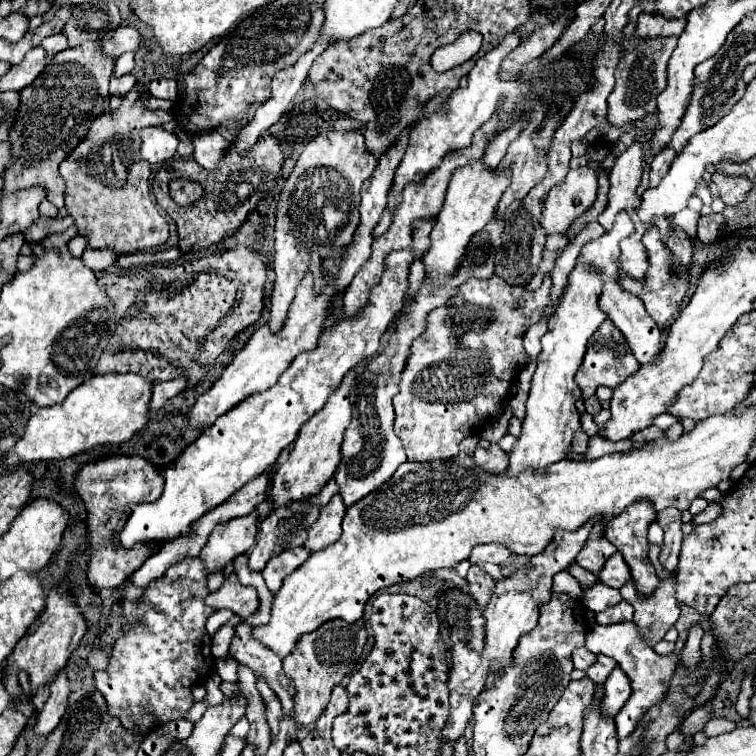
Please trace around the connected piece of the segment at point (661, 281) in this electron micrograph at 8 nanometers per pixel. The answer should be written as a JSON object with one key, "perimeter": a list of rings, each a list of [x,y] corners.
{"perimeter":[[[652,227],[646,231],[642,243],[648,251],[648,275],[646,275],[646,283],[636,283],[634,279],[628,279],[628,277],[622,277],[620,283],[626,291],[634,293],[636,297],[640,297],[644,301],[644,307],[654,321],[658,325],[665,324],[680,307],[680,301],[684,297],[684,293],[688,291],[688,273],[682,273],[682,277],[678,277],[678,281],[674,281],[674,277],[670,277],[670,253],[666,253],[662,241],[660,241],[660,231],[658,227]]]}

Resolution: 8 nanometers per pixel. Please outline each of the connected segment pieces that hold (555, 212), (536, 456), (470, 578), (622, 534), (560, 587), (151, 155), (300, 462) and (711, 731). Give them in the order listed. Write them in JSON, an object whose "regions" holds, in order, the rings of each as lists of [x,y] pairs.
{"regions":[[[[590,167],[570,169],[566,179],[558,183],[542,199],[544,233],[564,233],[578,215],[582,215],[596,199],[598,177]]],[[[622,211],[616,217],[612,231],[582,247],[578,263],[570,275],[570,287],[554,317],[548,321],[548,333],[542,337],[542,351],[538,355],[530,397],[526,401],[526,419],[522,423],[522,433],[510,453],[510,467],[506,471],[510,473],[510,477],[516,477],[528,467],[546,469],[548,465],[562,461],[570,451],[572,435],[576,429],[580,429],[580,413],[576,411],[576,401],[582,397],[574,375],[582,365],[588,339],[606,319],[606,313],[598,307],[598,293],[602,291],[600,273],[618,277],[618,245],[620,239],[630,237],[630,233],[634,233],[634,223],[630,221],[628,213]]],[[[470,567],[468,575],[466,575],[466,581],[470,585],[472,597],[476,599],[476,603],[480,605],[480,609],[484,609],[488,605],[492,593],[494,593],[496,581],[488,573],[484,573],[480,567]]],[[[634,501],[634,505],[626,507],[626,511],[622,511],[618,517],[614,517],[610,523],[606,525],[606,539],[624,555],[630,571],[632,571],[632,579],[636,585],[636,591],[640,597],[648,597],[650,593],[654,593],[656,585],[660,583],[658,575],[654,573],[652,563],[648,561],[648,527],[650,523],[656,519],[656,511],[652,501]]],[[[566,570],[554,576],[552,591],[566,593],[574,599],[582,599],[583,597],[583,589],[580,584]]],[[[162,127],[142,129],[142,159],[150,165],[160,165],[176,155],[178,137]]],[[[350,371],[340,387],[334,391],[334,395],[328,399],[322,411],[318,411],[298,433],[294,445],[288,447],[286,461],[278,465],[274,477],[272,477],[272,503],[274,507],[284,507],[292,505],[296,501],[302,501],[306,497],[314,497],[318,489],[322,489],[332,477],[334,471],[340,463],[340,443],[344,439],[344,431],[350,425],[350,401],[348,401],[348,391],[350,385],[354,383],[356,373]]],[[[710,719],[706,725],[704,725],[704,731],[708,737],[716,737],[716,735],[722,735],[726,731],[734,731],[738,727],[738,723],[734,721],[728,721],[728,719]]]]}

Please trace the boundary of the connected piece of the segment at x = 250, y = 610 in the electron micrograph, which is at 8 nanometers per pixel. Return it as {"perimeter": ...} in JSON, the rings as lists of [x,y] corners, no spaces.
{"perimeter":[[[230,573],[222,587],[206,597],[206,603],[214,609],[230,609],[242,621],[258,611],[258,593],[254,587],[246,587],[238,581],[236,573]]]}

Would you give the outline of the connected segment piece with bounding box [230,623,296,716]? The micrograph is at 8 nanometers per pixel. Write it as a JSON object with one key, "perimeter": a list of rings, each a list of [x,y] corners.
{"perimeter":[[[240,623],[236,627],[236,635],[230,645],[230,655],[242,663],[248,665],[256,675],[264,675],[270,689],[276,693],[276,697],[282,703],[283,713],[291,716],[294,711],[293,697],[296,689],[288,677],[284,677],[282,671],[282,659],[278,659],[270,649],[266,649],[262,643],[254,641],[252,627],[248,623]]]}

